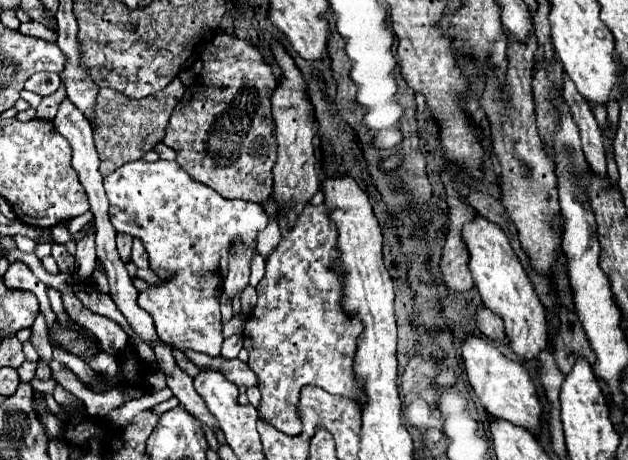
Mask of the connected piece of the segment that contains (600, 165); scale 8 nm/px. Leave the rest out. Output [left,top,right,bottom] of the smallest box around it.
[564,75,606,175]

